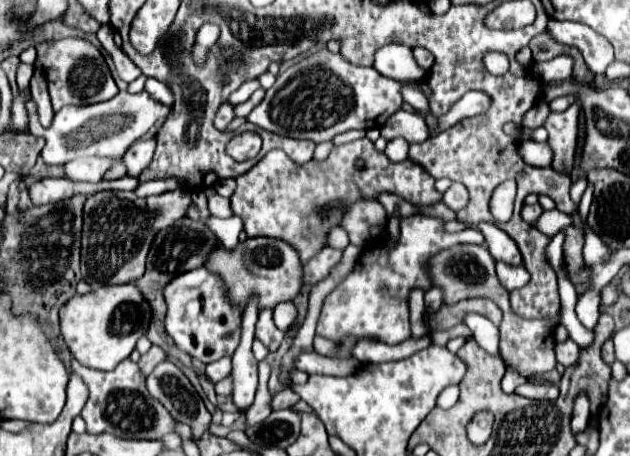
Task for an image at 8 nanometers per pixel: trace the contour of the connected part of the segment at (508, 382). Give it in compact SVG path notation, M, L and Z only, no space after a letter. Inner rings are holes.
M513 371L513 373L507 373L507 375L503 377L503 381L501 381L501 387L503 387L503 391L505 391L505 393L513 393L517 385L521 385L525 382L526 379L523 379L521 375L517 375L517 373Z

